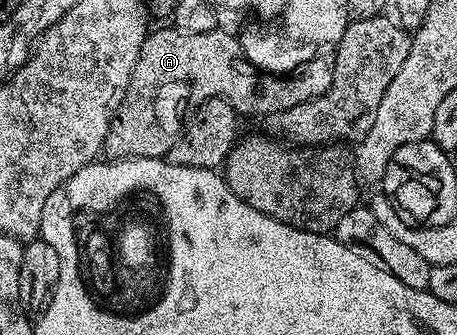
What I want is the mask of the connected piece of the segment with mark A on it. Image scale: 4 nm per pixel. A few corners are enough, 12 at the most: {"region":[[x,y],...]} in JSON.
{"region":[[222,27],[147,32],[113,110],[110,159],[165,158],[222,97],[266,119],[332,87],[315,55],[265,73]]}

